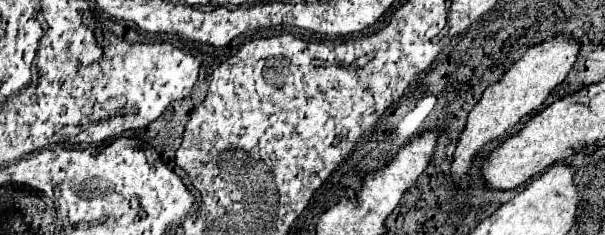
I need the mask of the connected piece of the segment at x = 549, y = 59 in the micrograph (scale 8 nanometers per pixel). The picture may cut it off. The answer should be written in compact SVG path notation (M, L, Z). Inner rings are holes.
M557 34L553 38L547 38L545 42L527 48L525 54L501 76L501 80L491 84L483 92L477 106L469 112L465 130L461 132L461 140L459 140L459 146L453 156L451 178L455 182L463 182L463 188L465 188L467 180L463 180L463 178L467 178L467 170L473 162L475 152L481 150L481 146L505 136L511 126L521 122L523 116L537 112L541 108L541 104L545 102L549 92L567 78L569 70L573 68L575 60L577 60L579 48L581 48L581 44L573 36Z

